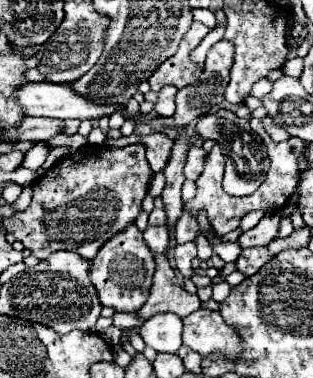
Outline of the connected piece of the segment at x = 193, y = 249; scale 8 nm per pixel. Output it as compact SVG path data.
M189 241L189 243L181 243L175 247L175 263L177 263L177 269L183 277L191 279L193 277L193 267L191 267L191 261L197 257L197 243L195 241Z

